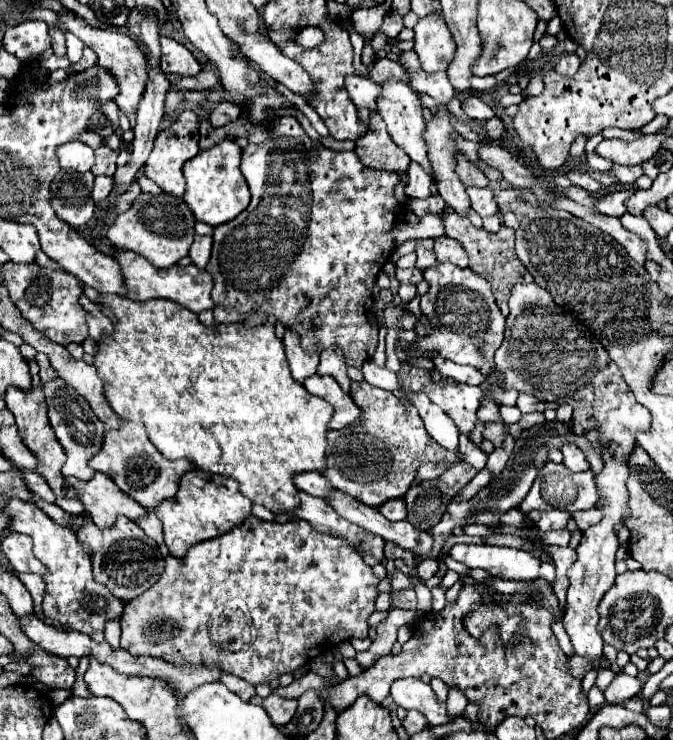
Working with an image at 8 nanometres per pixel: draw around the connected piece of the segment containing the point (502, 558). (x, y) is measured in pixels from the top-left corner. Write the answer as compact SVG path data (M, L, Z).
M454 545L450 557L464 563L466 567L486 569L490 575L500 579L516 581L536 581L544 579L548 583L556 581L552 563L542 561L524 549L512 547L492 547L492 545Z

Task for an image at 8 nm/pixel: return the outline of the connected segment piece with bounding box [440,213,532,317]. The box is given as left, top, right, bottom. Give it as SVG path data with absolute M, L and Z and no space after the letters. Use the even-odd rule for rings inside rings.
M442 213L442 223L446 229L446 237L456 239L460 245L464 245L466 253L470 255L470 269L476 271L478 275L482 275L486 281L490 281L496 303L502 311L504 317L508 317L508 297L510 291L516 283L532 283L532 275L528 273L528 269L518 261L516 253L514 253L514 229L510 227L502 227L498 233L488 233L486 229L476 229L470 221L462 219L456 213Z

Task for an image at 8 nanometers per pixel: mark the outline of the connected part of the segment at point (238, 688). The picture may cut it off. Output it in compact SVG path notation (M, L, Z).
M224 673L222 679L220 679L232 693L236 693L240 699L244 701L250 701L252 697L256 697L256 689L252 685L248 685L244 679L232 675L232 673Z

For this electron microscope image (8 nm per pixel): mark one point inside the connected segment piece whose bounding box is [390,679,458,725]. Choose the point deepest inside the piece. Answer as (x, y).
(409, 693)

